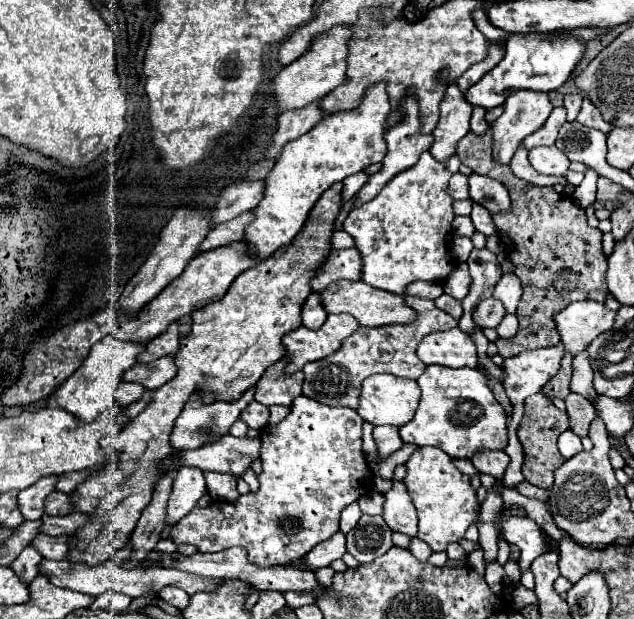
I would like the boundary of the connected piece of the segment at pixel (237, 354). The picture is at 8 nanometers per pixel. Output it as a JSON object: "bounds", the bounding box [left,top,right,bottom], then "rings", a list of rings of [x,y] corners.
{"bounds":[70,182,342,566],"rings":[[[336,182],[320,196],[320,202],[316,202],[308,216],[308,226],[288,246],[242,272],[224,298],[192,312],[192,332],[182,338],[180,350],[174,356],[178,374],[156,390],[152,402],[120,434],[102,440],[102,446],[116,450],[118,458],[108,462],[102,474],[94,474],[70,494],[74,508],[92,516],[92,522],[76,534],[78,542],[72,544],[70,562],[82,560],[92,566],[106,562],[112,558],[112,550],[124,546],[124,540],[130,538],[142,510],[152,498],[154,484],[166,472],[160,470],[160,460],[174,452],[170,432],[196,386],[204,392],[204,402],[212,402],[214,398],[236,400],[262,378],[268,366],[286,354],[282,338],[288,330],[302,326],[302,306],[312,292],[312,278],[332,252],[334,222],[342,204],[342,182]]]}

